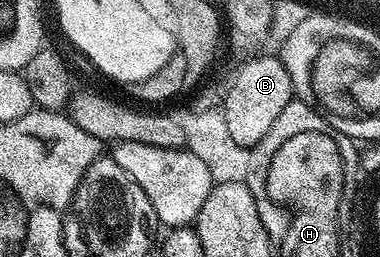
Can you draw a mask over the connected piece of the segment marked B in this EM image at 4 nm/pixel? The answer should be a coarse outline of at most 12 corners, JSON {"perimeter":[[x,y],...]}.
{"perimeter":[[277,54],[255,55],[225,88],[228,134],[249,149],[295,98]]}

